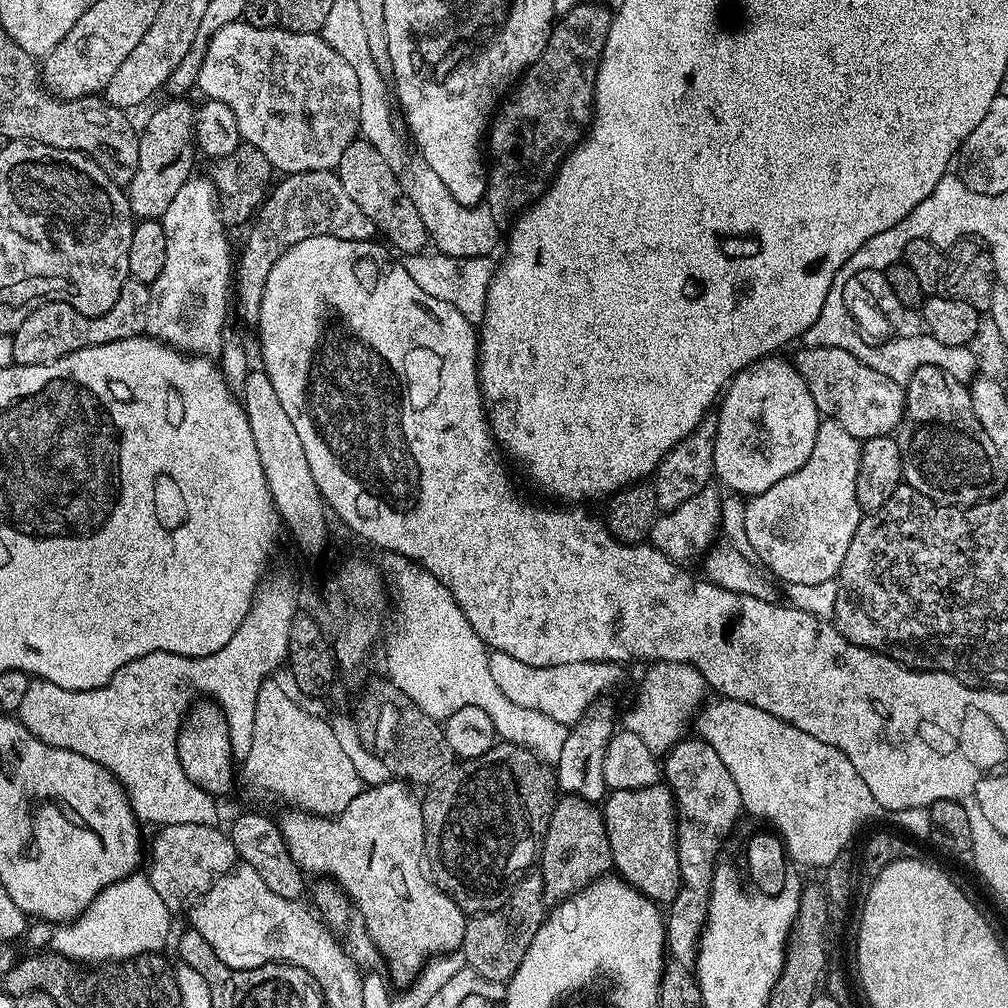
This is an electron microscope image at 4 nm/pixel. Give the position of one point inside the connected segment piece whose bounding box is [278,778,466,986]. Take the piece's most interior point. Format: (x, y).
(373, 851)

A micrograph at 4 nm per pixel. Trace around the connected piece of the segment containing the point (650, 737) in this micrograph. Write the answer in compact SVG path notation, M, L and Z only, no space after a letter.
M660 662L653 663L652 668L644 676L640 684L640 693L636 696L636 705L622 716L622 724L629 732L633 732L646 742L646 746L655 754L667 754L676 747L676 743L685 739L687 728L690 728L690 721L697 715L698 709L705 703L706 685L704 677L699 674L688 674L692 676L664 676L665 665Z

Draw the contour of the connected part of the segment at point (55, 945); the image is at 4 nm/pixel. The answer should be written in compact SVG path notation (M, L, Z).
M135 872L104 887L81 916L55 927L58 929L50 946L57 955L78 964L105 964L151 955L164 950L172 930L171 916L172 910L155 893L147 875Z

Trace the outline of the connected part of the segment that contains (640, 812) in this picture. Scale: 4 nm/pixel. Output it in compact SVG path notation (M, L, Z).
M667 783L642 789L609 791L602 801L604 825L612 851L612 868L643 896L667 906L680 889L676 849L676 802Z

